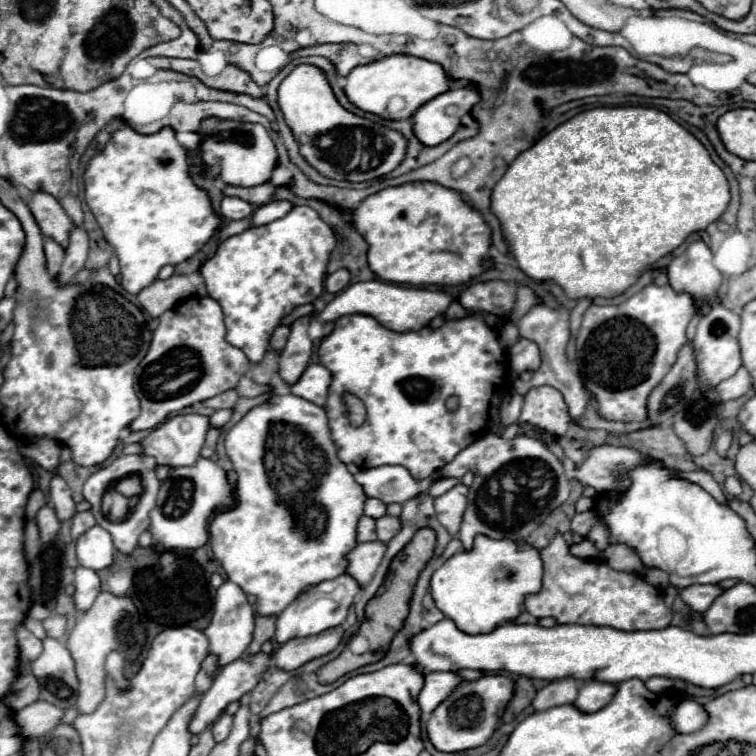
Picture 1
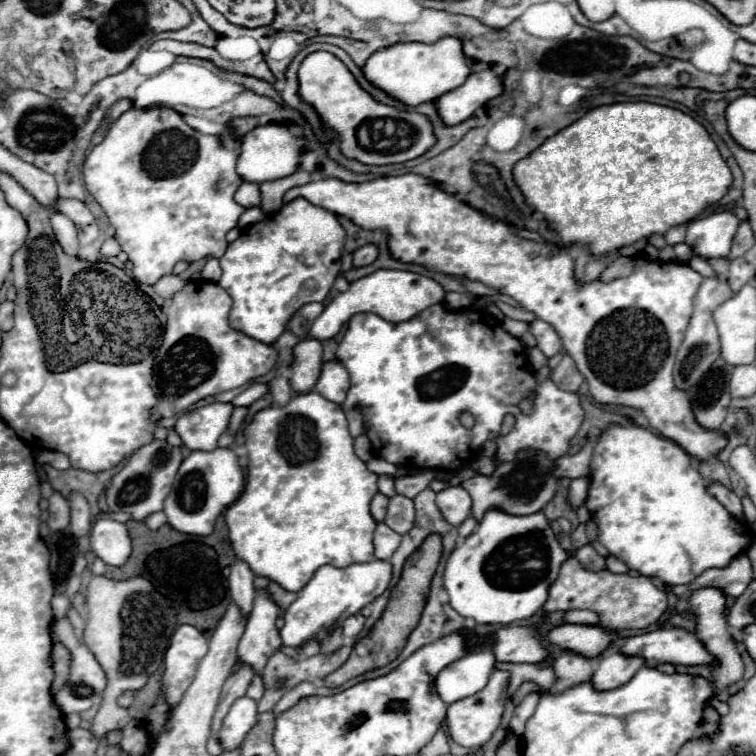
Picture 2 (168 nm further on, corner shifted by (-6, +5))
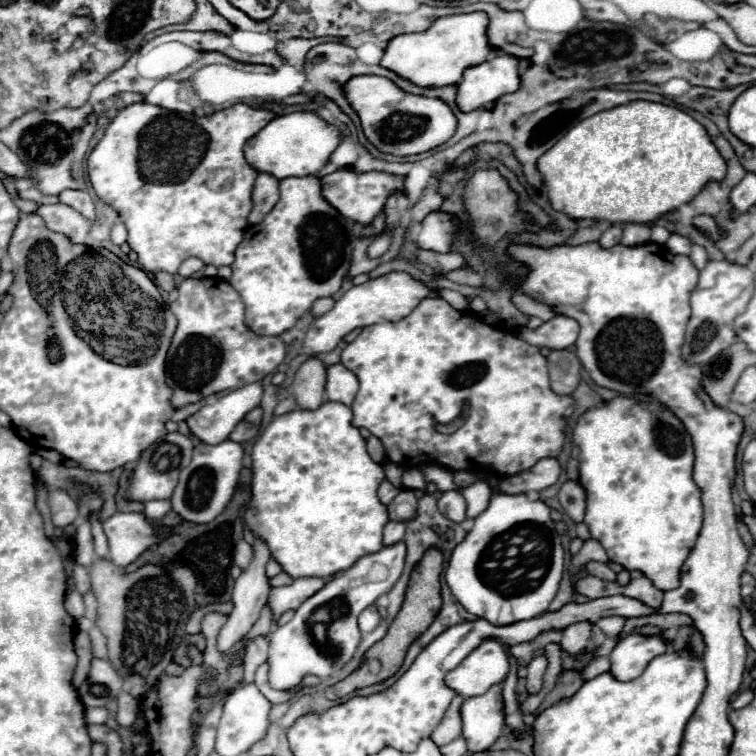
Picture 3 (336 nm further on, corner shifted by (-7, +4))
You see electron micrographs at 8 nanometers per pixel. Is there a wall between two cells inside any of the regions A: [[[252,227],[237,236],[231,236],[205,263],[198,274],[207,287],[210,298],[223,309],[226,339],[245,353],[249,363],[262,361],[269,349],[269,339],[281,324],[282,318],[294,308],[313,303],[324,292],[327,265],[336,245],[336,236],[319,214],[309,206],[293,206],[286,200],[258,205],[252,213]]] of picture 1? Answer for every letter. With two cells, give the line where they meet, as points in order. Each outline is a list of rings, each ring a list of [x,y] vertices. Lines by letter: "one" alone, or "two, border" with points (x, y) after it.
A: two, border (293, 206), (281, 217), (269, 223), (252, 227)

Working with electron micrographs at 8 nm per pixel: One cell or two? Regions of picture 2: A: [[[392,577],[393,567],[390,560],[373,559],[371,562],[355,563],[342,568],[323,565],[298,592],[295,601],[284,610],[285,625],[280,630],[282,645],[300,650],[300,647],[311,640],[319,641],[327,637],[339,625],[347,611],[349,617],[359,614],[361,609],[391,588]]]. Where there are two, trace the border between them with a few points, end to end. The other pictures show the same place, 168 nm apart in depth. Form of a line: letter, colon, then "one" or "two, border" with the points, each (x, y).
A: one

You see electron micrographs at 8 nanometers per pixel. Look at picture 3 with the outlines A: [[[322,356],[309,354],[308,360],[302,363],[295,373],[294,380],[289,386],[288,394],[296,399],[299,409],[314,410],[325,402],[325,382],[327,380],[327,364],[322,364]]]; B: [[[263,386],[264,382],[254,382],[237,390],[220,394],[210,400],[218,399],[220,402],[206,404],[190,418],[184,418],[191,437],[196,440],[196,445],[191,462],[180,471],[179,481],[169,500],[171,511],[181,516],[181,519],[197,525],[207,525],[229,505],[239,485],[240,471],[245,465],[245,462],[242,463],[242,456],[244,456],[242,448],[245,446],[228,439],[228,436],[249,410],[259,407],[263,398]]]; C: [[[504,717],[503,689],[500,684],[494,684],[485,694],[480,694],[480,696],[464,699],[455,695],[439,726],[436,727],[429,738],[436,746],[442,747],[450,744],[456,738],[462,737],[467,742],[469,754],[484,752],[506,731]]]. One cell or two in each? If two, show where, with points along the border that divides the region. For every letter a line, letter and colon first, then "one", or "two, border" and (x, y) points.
A: one
B: two, border (227, 439), (215, 444), (196, 442)
C: two, border (465, 699), (459, 708), (461, 736)

